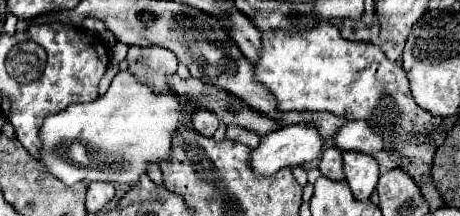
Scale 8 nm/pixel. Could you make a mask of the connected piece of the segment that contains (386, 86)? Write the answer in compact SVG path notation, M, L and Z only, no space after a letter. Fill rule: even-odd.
M322 21L320 27L314 27L312 31L294 35L286 35L282 31L266 31L262 35L260 61L256 63L256 79L276 95L280 111L330 111L344 119L364 121L374 117L372 127L384 137L384 151L400 155L400 169L412 175L418 185L424 185L430 179L436 147L432 147L432 143L420 143L416 135L420 135L424 127L440 127L442 119L416 105L404 69L398 63L390 63L380 47L364 41L346 41L340 37L340 29L326 21Z

